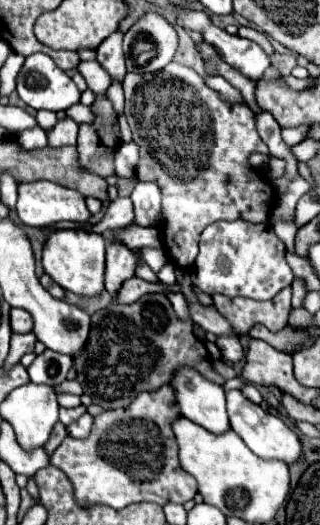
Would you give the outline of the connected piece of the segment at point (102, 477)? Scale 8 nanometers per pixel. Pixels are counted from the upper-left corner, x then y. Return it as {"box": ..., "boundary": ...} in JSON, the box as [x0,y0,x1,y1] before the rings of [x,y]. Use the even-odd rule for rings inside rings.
{"box":[51,384,197,508],"boundary":[[[171,384],[153,392],[141,392],[129,406],[105,410],[95,416],[89,438],[65,438],[53,452],[51,462],[69,476],[81,506],[107,504],[111,508],[125,508],[135,502],[153,502],[159,506],[167,502],[185,504],[197,494],[197,482],[179,468],[175,456],[173,420],[177,418],[181,418],[181,410]]]}

